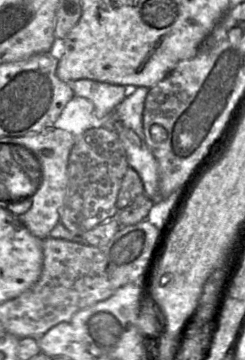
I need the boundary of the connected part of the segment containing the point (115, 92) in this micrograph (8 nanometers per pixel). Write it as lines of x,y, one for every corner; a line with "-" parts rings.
79,79
70,83
75,96
89,100
94,106
94,114
99,120
105,119
124,100
126,88
90,79

